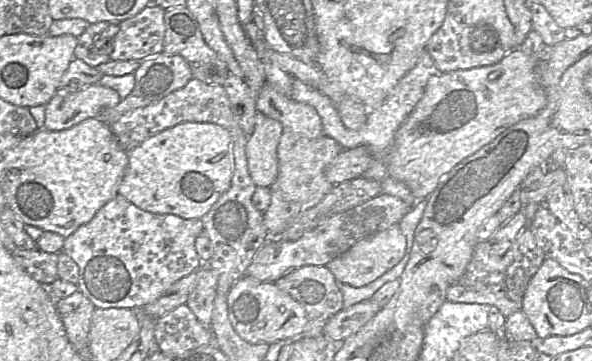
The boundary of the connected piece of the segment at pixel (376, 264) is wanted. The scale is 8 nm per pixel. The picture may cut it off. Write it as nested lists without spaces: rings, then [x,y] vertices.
[[[396,225],[359,240],[344,254],[329,262],[326,267],[338,282],[352,287],[363,287],[396,266],[404,257],[405,252],[406,239],[399,225]]]

